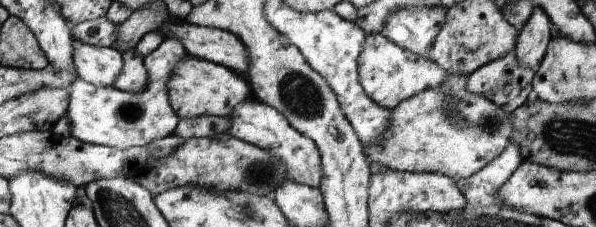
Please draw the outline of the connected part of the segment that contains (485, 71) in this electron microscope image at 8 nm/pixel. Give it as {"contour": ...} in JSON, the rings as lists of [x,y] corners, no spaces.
{"contour":[[[513,50],[489,61],[466,76],[465,85],[473,94],[488,98],[509,114],[526,102],[534,71],[520,67]]]}

